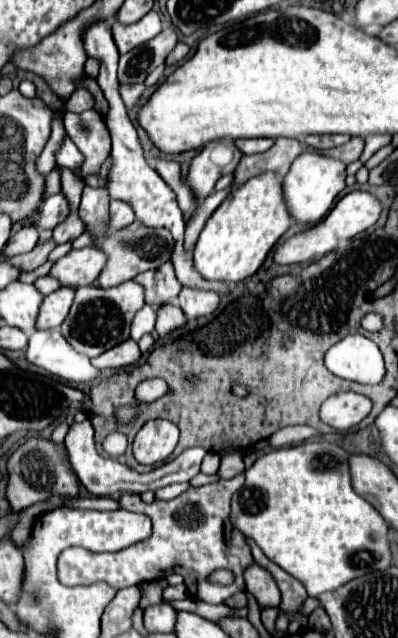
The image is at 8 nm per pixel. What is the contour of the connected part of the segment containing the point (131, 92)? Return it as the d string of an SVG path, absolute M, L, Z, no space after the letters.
M120 83L120 97L122 97L122 101L124 101L124 105L126 107L132 107L138 99L140 99L140 95L142 95L142 91L144 91L144 85L128 85L128 83Z

